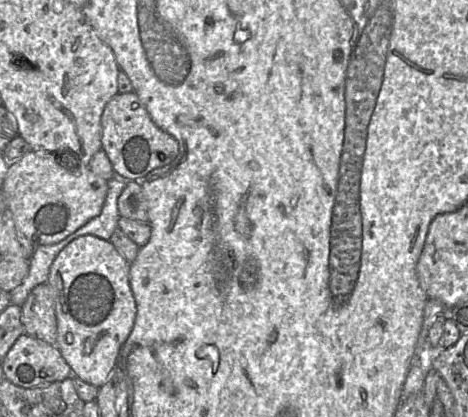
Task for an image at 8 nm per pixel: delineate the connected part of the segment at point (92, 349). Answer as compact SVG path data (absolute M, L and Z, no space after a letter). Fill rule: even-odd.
M82 235L66 245L54 259L47 283L55 302L57 338L55 345L70 366L72 375L97 386L103 386L118 366L119 355L136 318L136 302L130 287L130 263L110 240Z

